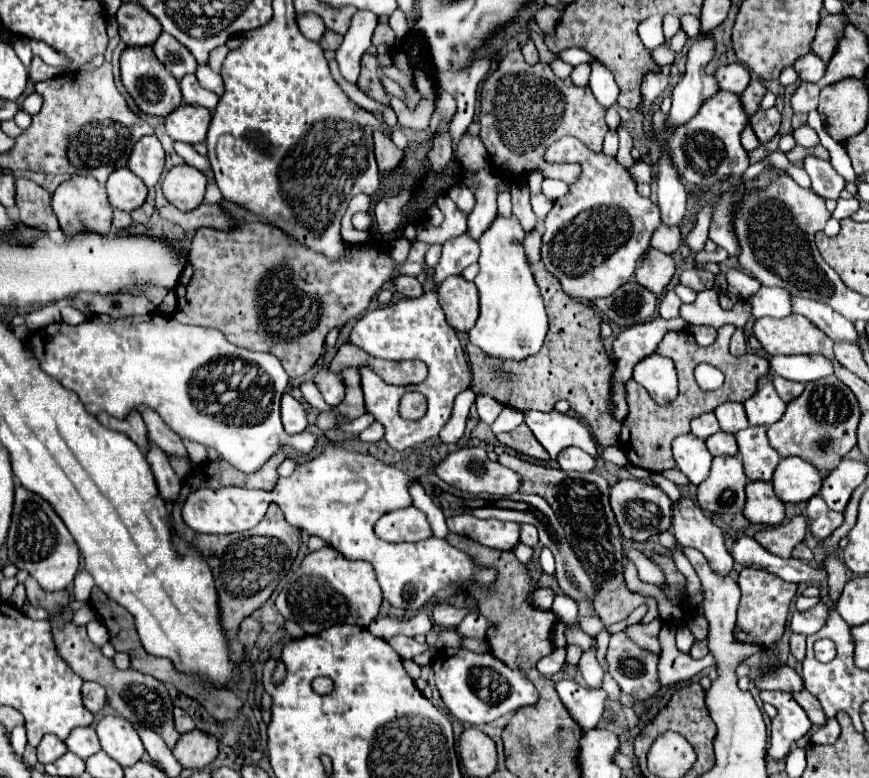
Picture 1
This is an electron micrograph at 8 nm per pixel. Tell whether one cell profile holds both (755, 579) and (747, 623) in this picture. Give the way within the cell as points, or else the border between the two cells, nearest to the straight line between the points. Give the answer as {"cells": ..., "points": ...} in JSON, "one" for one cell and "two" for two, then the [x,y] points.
{"cells":"one","points":[[753,613]]}

